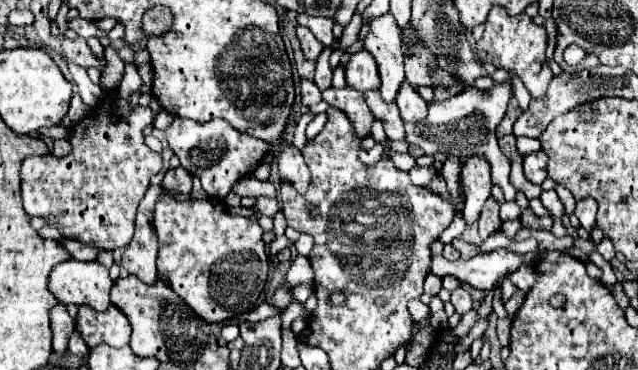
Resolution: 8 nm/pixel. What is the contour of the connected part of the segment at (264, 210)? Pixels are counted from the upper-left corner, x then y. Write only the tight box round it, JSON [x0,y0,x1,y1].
[254,196,280,216]

